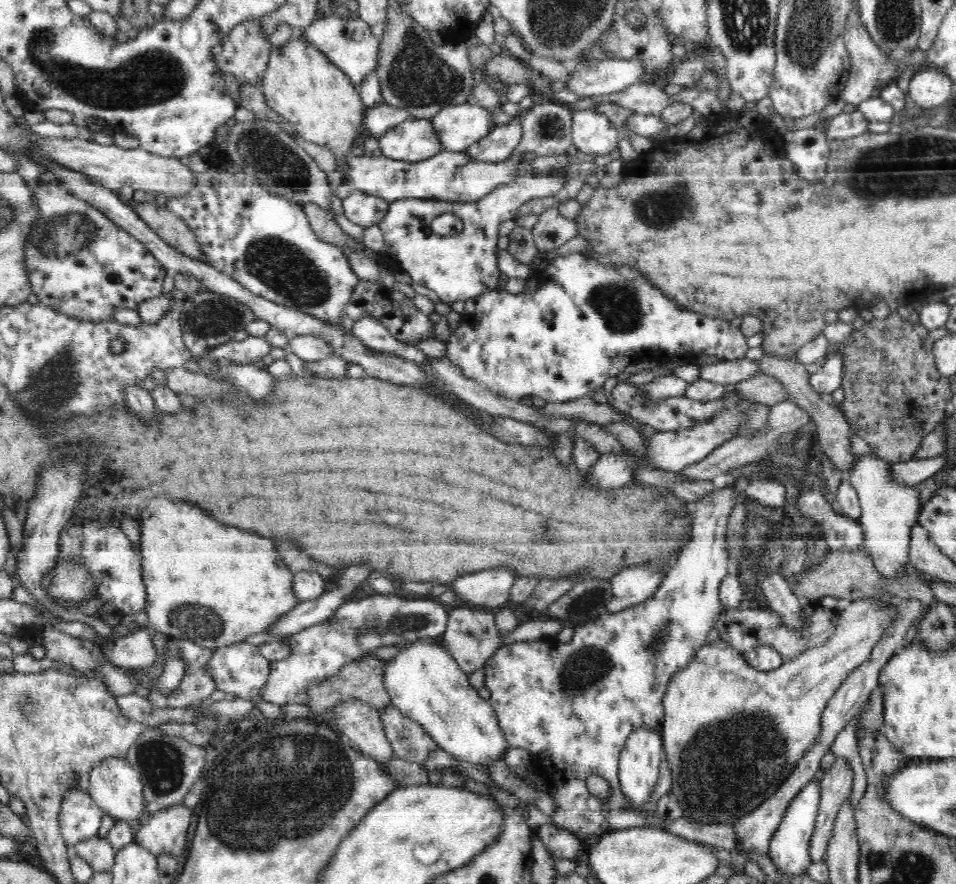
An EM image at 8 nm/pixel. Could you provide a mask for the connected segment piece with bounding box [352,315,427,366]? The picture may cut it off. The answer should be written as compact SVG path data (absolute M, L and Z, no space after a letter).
M372 315L360 316L353 325L352 333L372 351L396 353L420 366L423 361L426 361L427 356L423 351L412 344L404 344L396 340L388 329Z

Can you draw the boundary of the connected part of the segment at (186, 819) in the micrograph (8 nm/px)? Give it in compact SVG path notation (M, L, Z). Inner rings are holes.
M176 804L152 814L135 832L135 842L158 856L162 852L180 857L188 846L188 828L192 824L192 809Z

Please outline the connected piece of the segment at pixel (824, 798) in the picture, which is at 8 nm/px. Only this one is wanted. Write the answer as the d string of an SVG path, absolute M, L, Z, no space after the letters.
M836 757L830 770L823 774L820 787L820 802L815 828L810 840L810 859L818 862L825 858L828 842L832 834L840 806L852 792L854 772L845 757Z

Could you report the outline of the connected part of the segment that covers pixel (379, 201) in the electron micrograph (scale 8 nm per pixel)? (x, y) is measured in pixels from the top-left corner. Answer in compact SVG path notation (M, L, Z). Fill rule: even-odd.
M351 190L349 196L342 200L344 216L361 227L376 226L384 220L390 201L384 200L378 194L371 195L358 190Z

